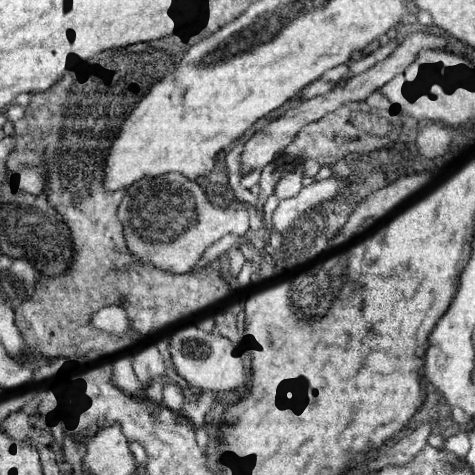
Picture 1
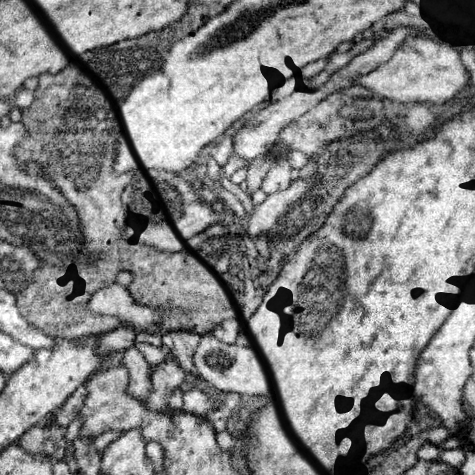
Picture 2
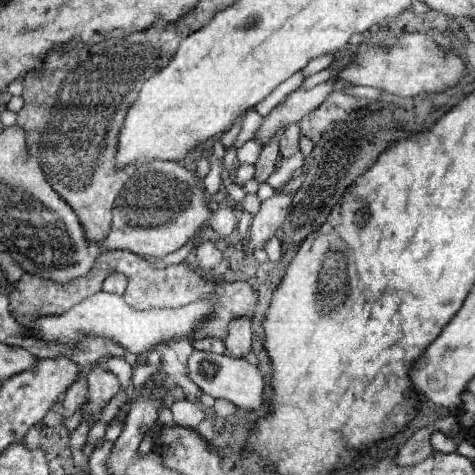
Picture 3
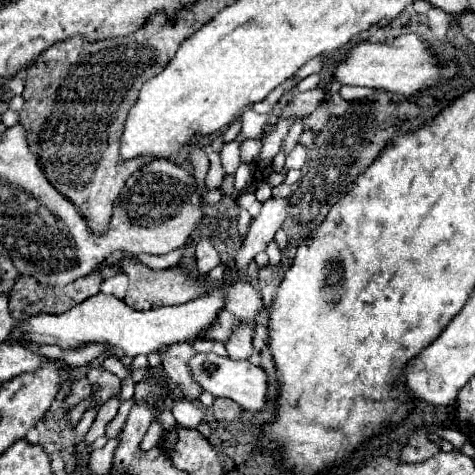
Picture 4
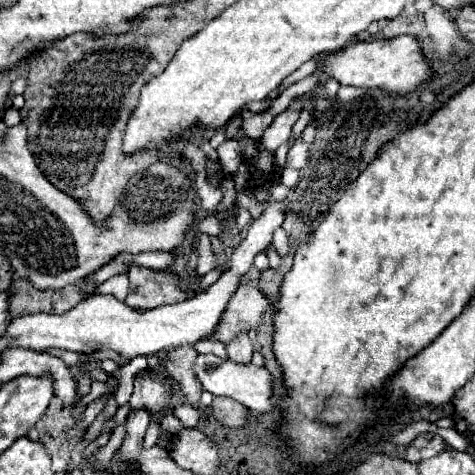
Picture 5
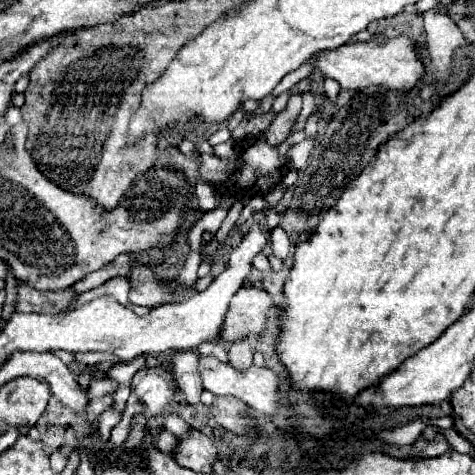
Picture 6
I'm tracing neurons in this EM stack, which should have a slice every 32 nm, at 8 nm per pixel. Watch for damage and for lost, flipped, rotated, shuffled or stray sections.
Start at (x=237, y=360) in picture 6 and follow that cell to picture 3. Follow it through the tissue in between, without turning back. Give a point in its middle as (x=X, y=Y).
(x=239, y=340)

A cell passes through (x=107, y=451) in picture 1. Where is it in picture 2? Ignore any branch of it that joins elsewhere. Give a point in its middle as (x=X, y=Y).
(x=123, y=461)

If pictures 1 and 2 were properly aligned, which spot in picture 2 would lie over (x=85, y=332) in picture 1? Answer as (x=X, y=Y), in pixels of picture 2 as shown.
(x=86, y=311)

